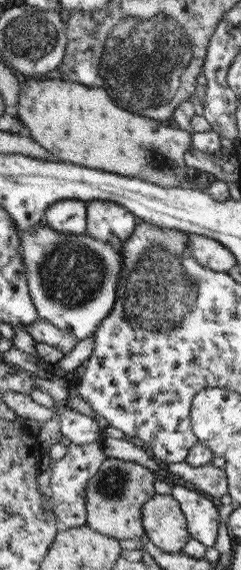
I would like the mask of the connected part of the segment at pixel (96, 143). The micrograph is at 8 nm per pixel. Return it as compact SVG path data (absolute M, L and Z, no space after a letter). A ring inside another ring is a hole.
M56 74L29 76L28 80L19 82L18 121L27 129L27 136L37 141L59 161L138 178L162 188L179 187L183 180L193 174L183 163L183 154L191 146L190 132L179 127L163 126L158 120L137 115L135 111L127 111L117 106L103 90L73 80L62 80Z

